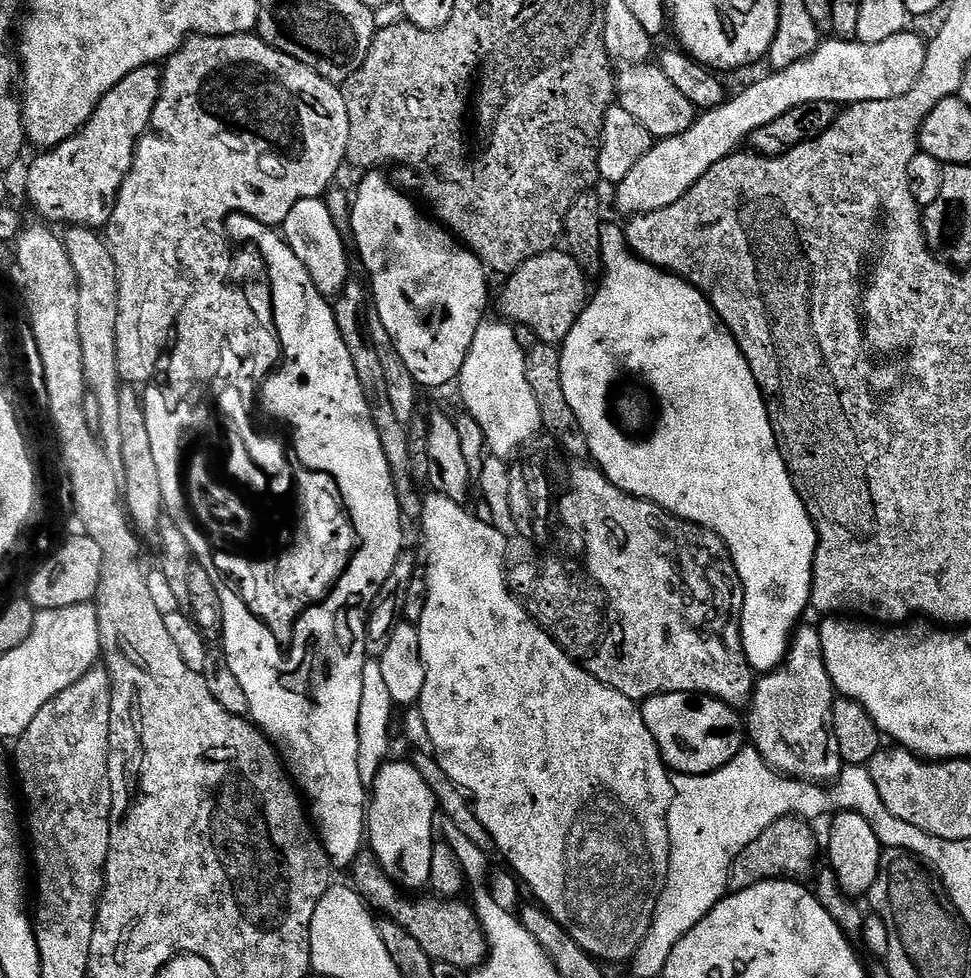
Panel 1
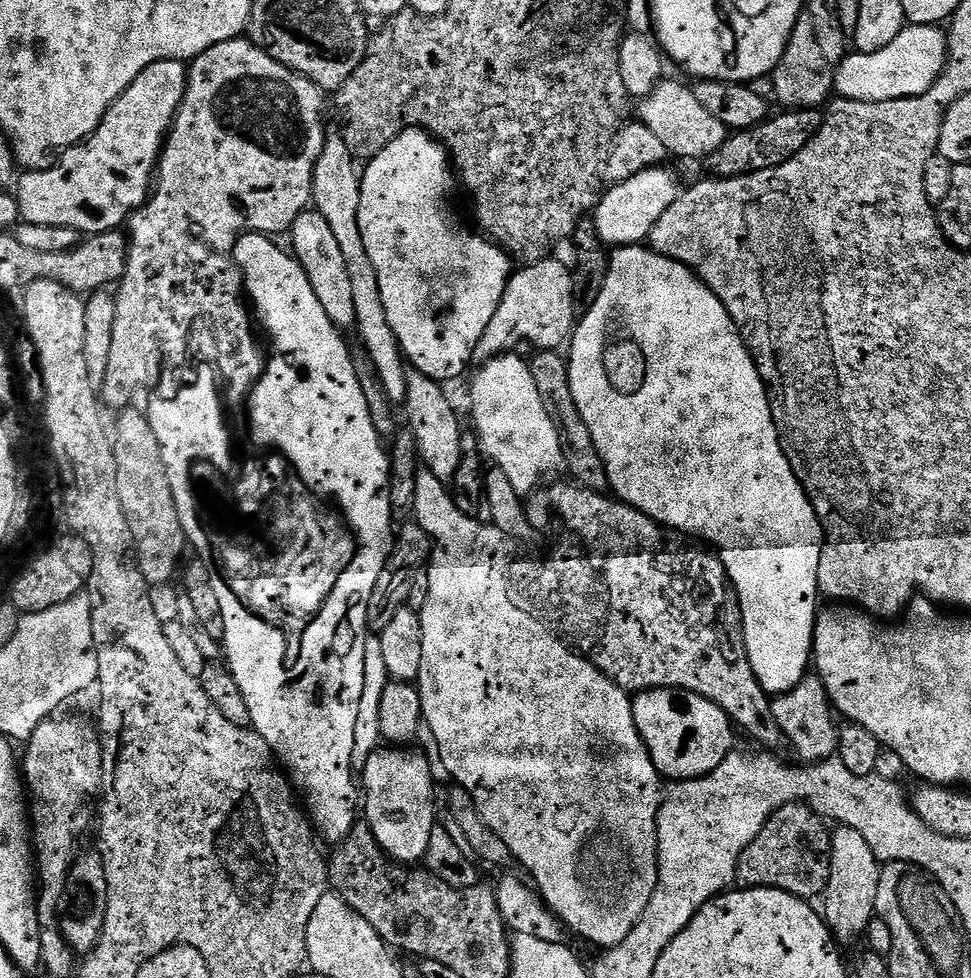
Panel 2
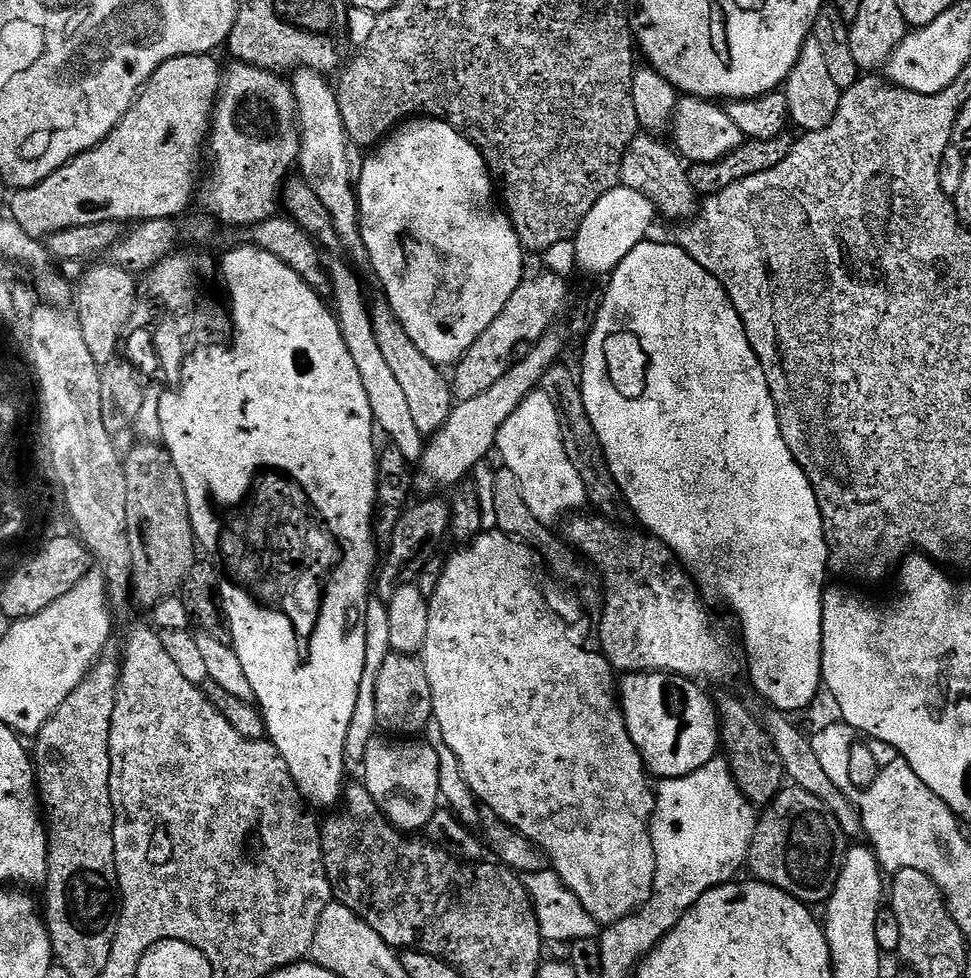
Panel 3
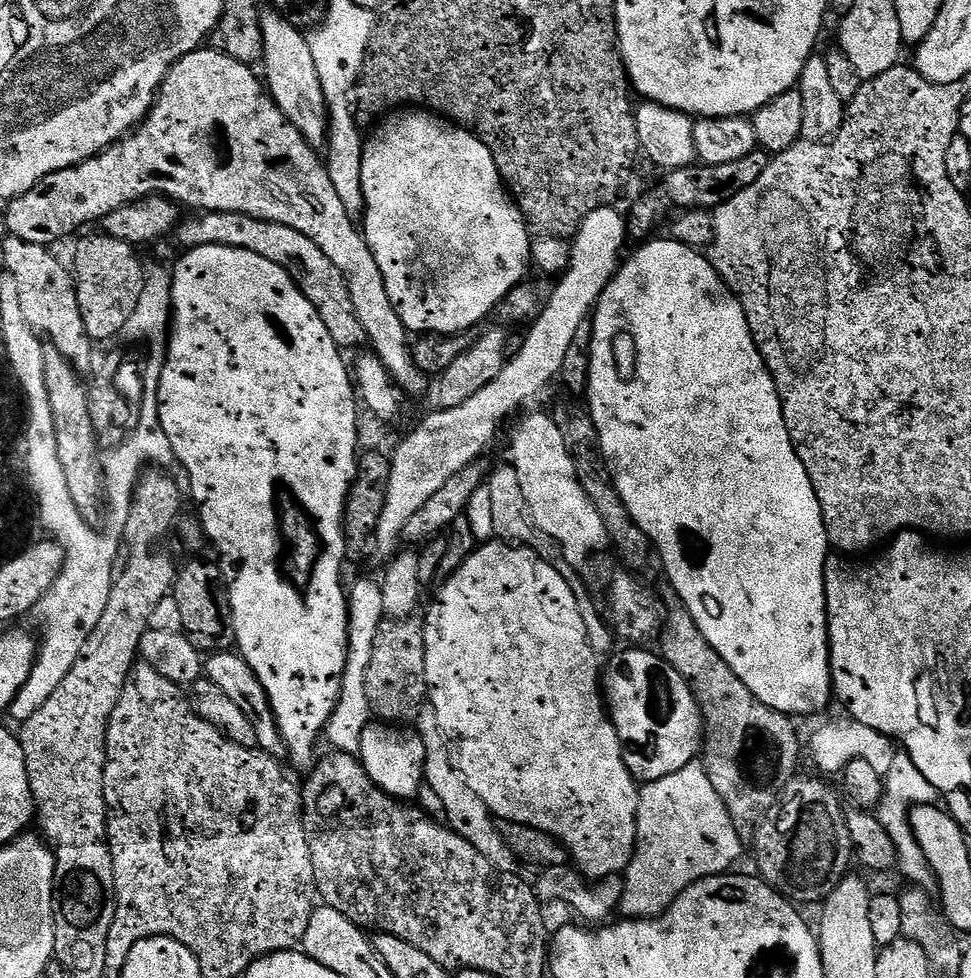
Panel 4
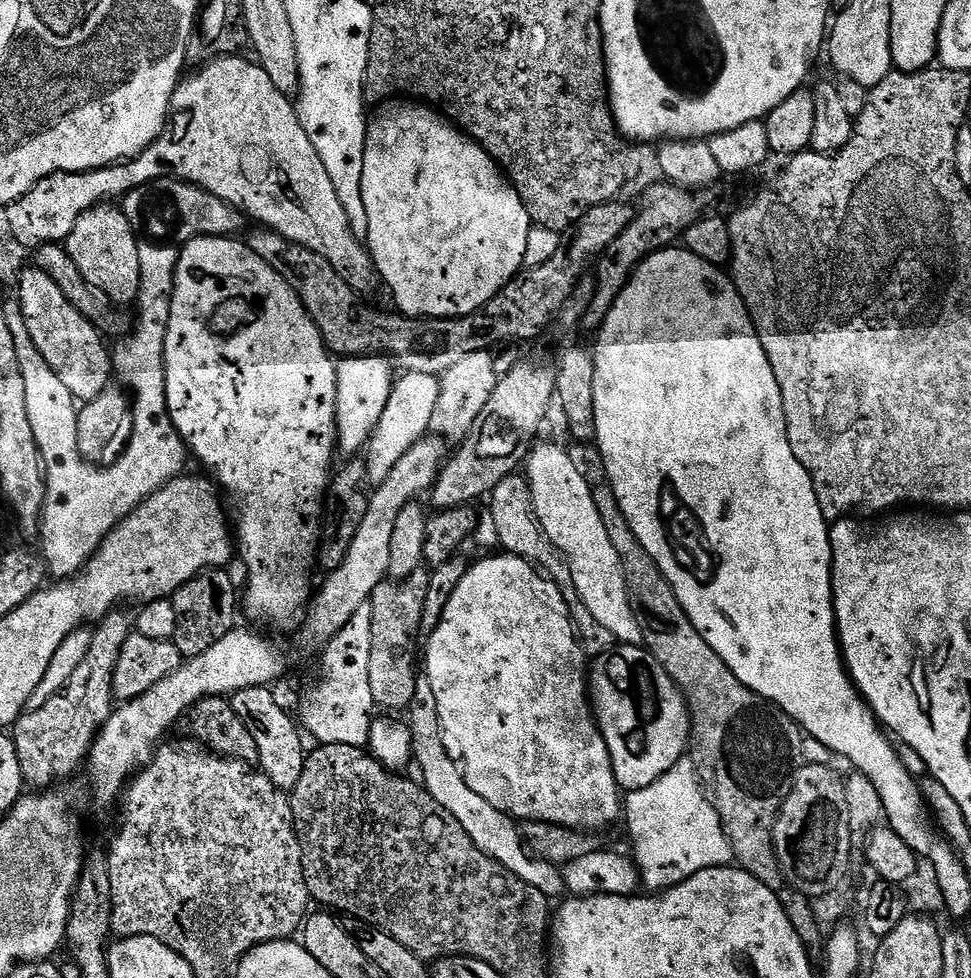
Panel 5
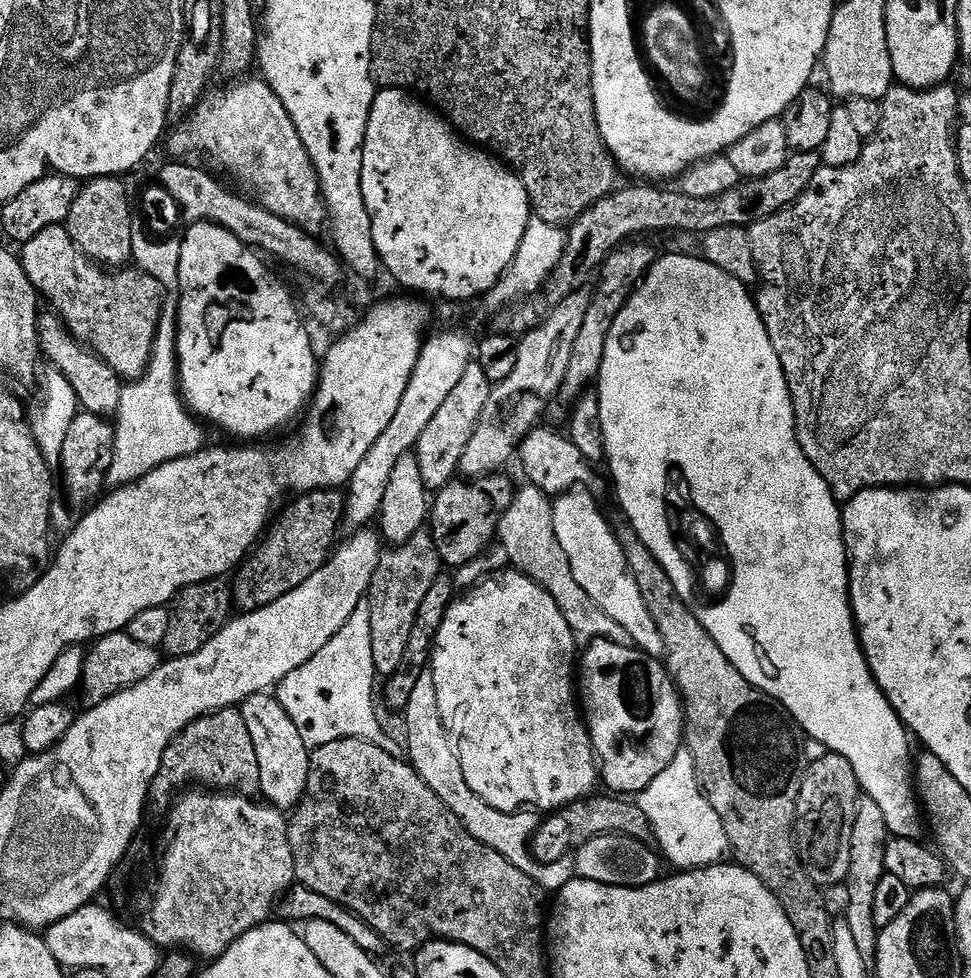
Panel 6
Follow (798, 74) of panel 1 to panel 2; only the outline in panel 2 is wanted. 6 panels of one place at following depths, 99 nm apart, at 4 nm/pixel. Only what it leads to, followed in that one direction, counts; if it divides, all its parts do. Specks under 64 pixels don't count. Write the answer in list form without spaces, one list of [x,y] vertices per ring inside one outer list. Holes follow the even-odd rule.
[[[934,24],[906,26],[882,50],[857,52],[844,57],[834,68],[834,92],[845,100],[886,102],[898,98],[921,96],[944,73],[948,58],[948,36],[943,27]],[[664,166],[648,168],[644,172],[634,174],[629,180],[613,183],[601,195],[600,202],[594,209],[594,223],[596,232],[605,245],[636,246],[647,241],[658,218],[662,218],[662,214],[670,210],[678,195],[676,176],[666,169]]]

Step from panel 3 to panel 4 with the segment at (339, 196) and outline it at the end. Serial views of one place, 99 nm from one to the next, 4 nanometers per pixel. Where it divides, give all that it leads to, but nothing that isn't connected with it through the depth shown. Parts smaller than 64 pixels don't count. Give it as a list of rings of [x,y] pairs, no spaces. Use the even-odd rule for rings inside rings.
[[[275,10],[261,11],[260,29],[264,47],[262,76],[272,101],[300,131],[302,138],[310,145],[323,145],[328,138],[330,123],[328,101],[322,94],[322,82],[318,82],[318,70],[314,67],[314,56],[310,54],[308,36],[300,33],[288,20],[291,19],[285,18]]]

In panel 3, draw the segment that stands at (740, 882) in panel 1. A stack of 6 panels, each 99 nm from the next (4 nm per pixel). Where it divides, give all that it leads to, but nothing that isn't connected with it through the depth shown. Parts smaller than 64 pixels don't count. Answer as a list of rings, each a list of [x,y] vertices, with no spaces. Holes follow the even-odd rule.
[[[784,786],[771,805],[763,809],[762,815],[756,822],[756,833],[752,845],[748,847],[746,861],[747,871],[752,871],[757,881],[762,884],[771,884],[774,888],[781,888],[796,900],[809,906],[823,905],[832,897],[834,886],[838,882],[838,874],[844,865],[846,851],[846,837],[840,829],[840,824],[822,801],[814,798],[806,790],[795,786]]]

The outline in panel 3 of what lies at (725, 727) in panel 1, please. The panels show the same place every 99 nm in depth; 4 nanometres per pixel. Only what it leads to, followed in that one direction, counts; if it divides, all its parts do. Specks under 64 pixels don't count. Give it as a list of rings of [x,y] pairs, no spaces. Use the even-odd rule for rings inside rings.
[[[629,672],[619,677],[618,699],[626,730],[644,760],[644,767],[653,777],[673,780],[717,759],[722,744],[718,708],[714,700],[700,688],[703,687],[697,681],[688,680],[685,676],[674,676],[671,672]]]

